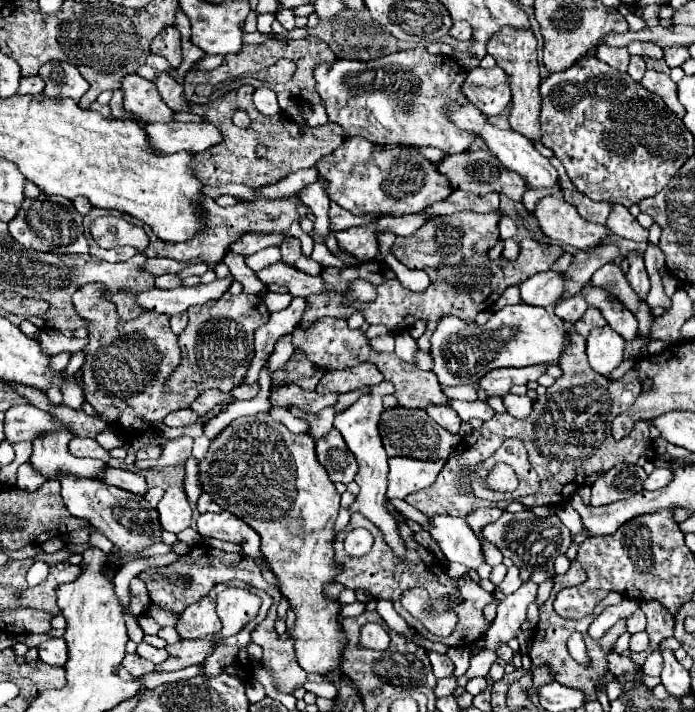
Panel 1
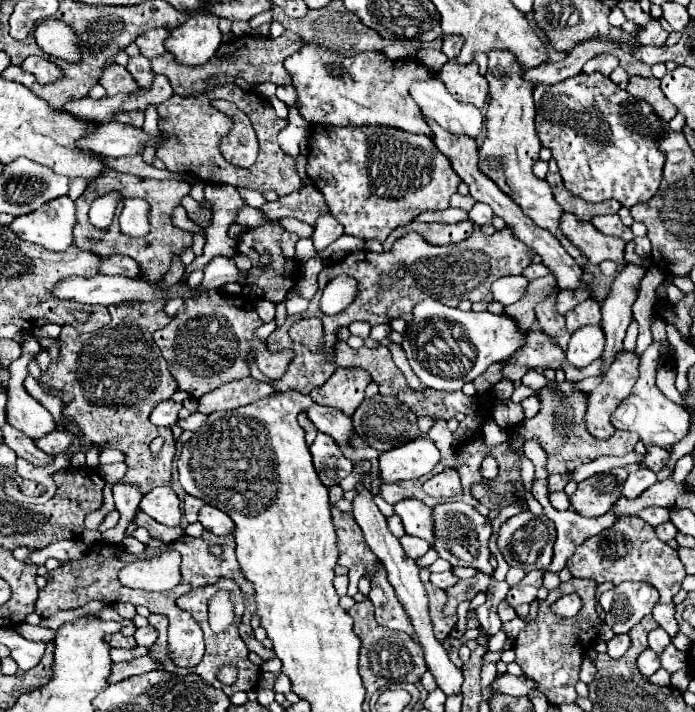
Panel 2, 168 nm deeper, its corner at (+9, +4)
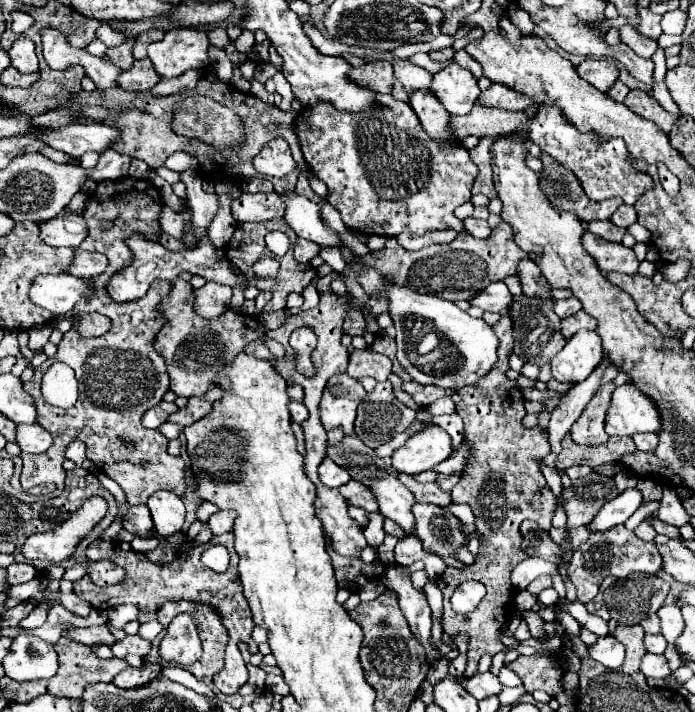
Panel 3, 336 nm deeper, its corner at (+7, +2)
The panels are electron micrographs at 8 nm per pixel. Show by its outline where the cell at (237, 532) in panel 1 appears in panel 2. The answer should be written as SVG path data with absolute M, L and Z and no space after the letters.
M202 506L198 514L198 522L204 526L204 530L216 534L216 536L226 536L234 532L234 522L218 508L214 506Z

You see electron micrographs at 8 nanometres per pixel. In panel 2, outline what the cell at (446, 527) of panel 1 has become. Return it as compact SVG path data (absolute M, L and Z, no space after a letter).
M408 498L402 500L394 506L396 514L402 518L404 530L410 536L422 538L428 544L436 542L436 534L434 534L434 514L432 508L428 508L424 502L416 500L416 498Z

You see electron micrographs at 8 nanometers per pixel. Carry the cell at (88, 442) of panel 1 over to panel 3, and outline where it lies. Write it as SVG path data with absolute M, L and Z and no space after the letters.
M18 424L16 426L16 442L22 452L40 454L52 446L52 436L38 424Z

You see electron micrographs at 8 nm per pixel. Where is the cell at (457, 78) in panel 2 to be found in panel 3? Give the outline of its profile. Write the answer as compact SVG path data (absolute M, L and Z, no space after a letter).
M450 64L448 68L434 74L432 92L448 114L468 114L476 104L480 88L470 70Z

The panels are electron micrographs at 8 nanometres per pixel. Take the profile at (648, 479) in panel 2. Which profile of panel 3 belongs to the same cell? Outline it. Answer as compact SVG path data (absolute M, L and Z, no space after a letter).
M628 488L626 492L618 494L610 502L602 506L602 510L596 514L596 518L588 524L588 530L592 532L606 532L612 526L624 524L640 506L640 492L636 488Z

